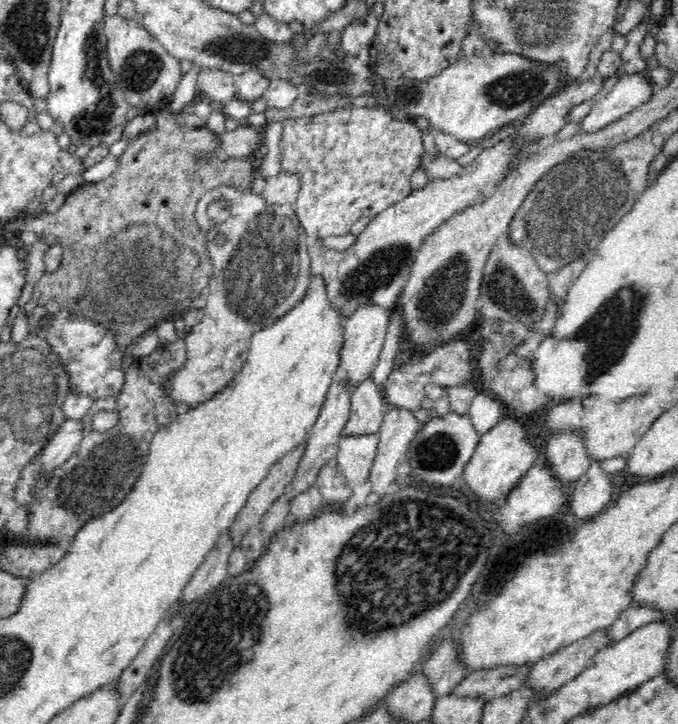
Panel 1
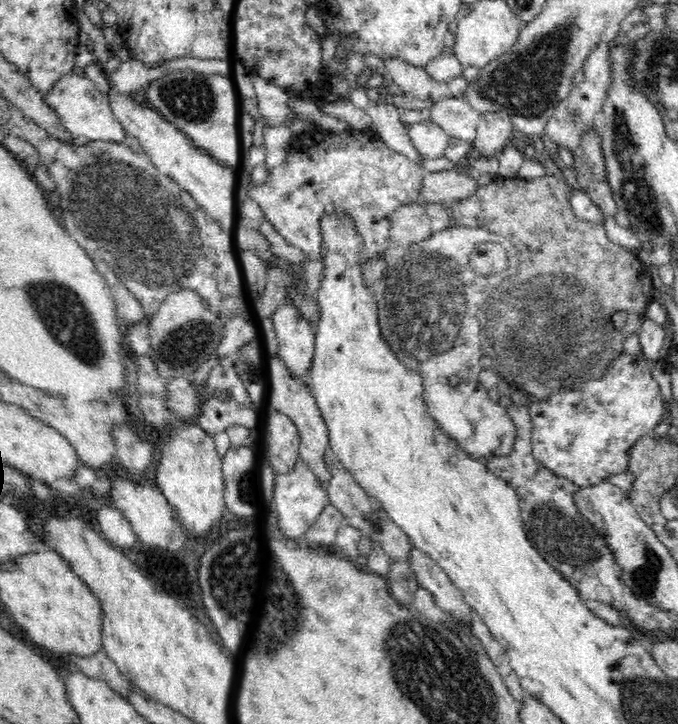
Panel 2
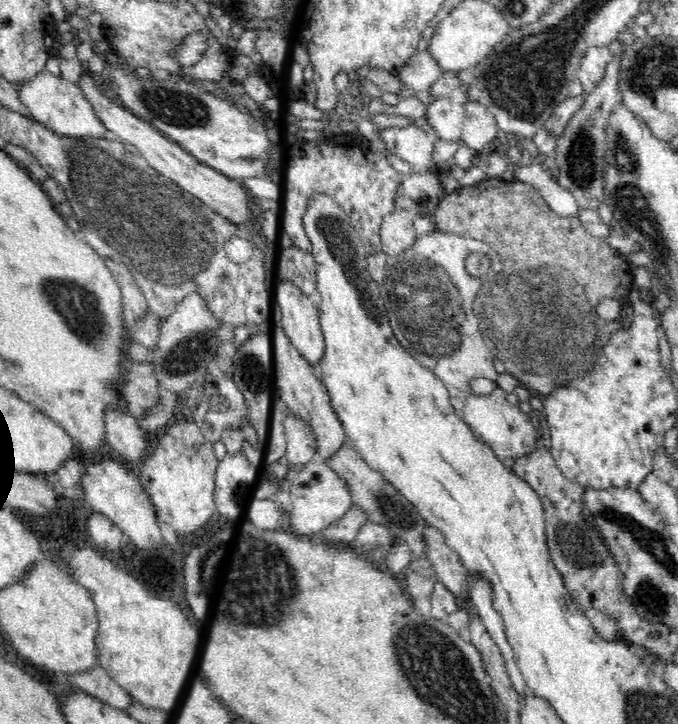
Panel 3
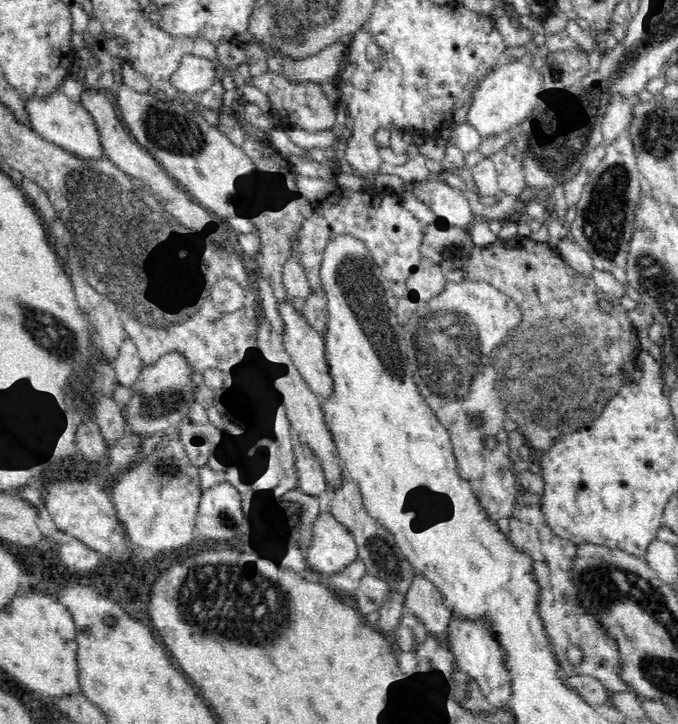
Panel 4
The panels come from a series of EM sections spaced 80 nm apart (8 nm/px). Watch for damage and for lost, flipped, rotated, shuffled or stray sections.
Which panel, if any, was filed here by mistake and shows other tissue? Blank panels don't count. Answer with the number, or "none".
none

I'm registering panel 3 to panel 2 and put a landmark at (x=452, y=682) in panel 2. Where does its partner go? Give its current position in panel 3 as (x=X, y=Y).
(x=464, y=687)

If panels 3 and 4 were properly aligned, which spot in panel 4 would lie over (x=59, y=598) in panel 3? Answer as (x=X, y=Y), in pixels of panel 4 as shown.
(x=34, y=615)

